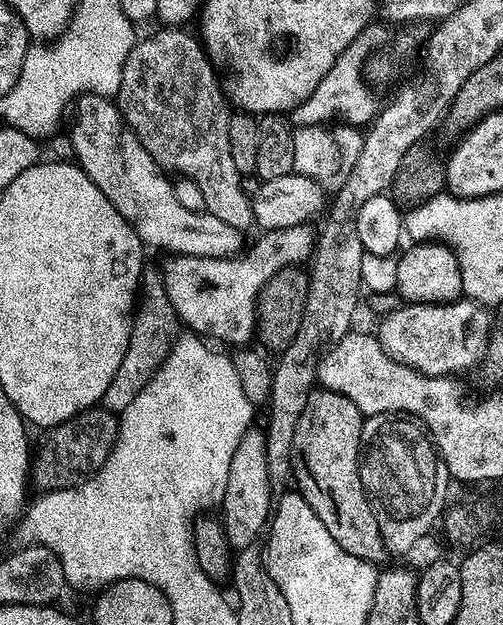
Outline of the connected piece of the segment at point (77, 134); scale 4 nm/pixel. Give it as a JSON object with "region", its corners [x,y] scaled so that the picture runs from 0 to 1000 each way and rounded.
{"region":[[[175,150],[151,162],[153,187],[145,192],[141,216],[149,230],[153,246],[151,261],[213,310],[213,323],[252,349],[252,355],[268,368],[268,374],[280,384],[282,392],[304,397],[330,397],[330,405],[354,410],[402,410],[404,413],[457,413],[469,411],[479,397],[481,373],[467,362],[451,362],[437,349],[427,349],[417,339],[390,339],[372,336],[348,318],[348,304],[342,293],[324,280],[322,270],[292,246],[284,227],[249,198],[231,165],[213,154],[179,154]]]}

